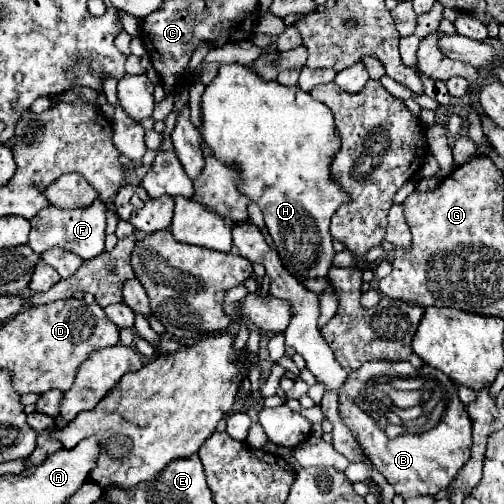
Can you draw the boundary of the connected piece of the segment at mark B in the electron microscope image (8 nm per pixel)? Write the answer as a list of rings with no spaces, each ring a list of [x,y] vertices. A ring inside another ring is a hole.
[[[376,360],[364,364],[360,370],[350,372],[342,392],[340,392],[340,412],[342,422],[356,434],[356,440],[362,444],[378,472],[394,486],[396,494],[402,498],[414,498],[414,496],[436,496],[438,490],[450,486],[450,482],[456,478],[458,470],[464,466],[464,462],[470,458],[470,446],[472,446],[472,426],[470,418],[466,414],[464,404],[460,402],[456,394],[456,384],[448,376],[444,376],[440,370],[434,370],[430,366],[422,366],[420,370],[412,368],[408,362],[386,362]],[[406,376],[424,376],[428,380],[440,382],[444,390],[450,394],[448,406],[442,414],[442,420],[436,428],[422,432],[422,434],[400,434],[398,438],[388,438],[382,428],[378,428],[376,420],[366,412],[366,388],[368,382],[376,378],[406,378]]]

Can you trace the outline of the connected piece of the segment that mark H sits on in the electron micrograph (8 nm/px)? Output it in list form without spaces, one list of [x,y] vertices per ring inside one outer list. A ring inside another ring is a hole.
[[[222,64],[218,68],[216,78],[206,86],[200,98],[200,112],[200,134],[204,142],[222,162],[238,162],[242,166],[244,182],[240,184],[240,192],[260,206],[266,228],[288,272],[298,280],[326,276],[334,256],[330,218],[340,204],[350,200],[348,194],[330,182],[330,162],[340,148],[332,112],[300,86],[282,86],[276,84],[276,80],[264,80],[242,64]]]

